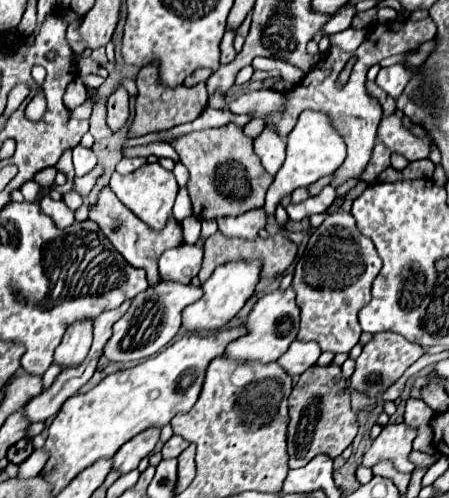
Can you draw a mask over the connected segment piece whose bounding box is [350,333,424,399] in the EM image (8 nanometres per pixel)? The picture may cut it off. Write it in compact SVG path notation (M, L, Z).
M376 333L374 339L362 349L362 355L356 359L354 375L350 377L350 387L360 393L366 393L370 399L380 397L390 385L394 385L402 373L424 353L424 347L418 343L410 343L408 339L400 337L398 333Z

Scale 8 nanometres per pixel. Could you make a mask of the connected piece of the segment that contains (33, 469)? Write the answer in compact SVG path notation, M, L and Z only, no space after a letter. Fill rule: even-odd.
M36 449L24 463L20 463L20 471L18 471L18 479L28 479L28 477L36 477L42 471L42 465L46 463L48 453L44 449Z

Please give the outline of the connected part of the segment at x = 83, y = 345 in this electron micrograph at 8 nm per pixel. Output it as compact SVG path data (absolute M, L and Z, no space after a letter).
M92 321L72 323L54 353L54 365L58 365L62 371L78 367L86 359L90 343L92 343Z

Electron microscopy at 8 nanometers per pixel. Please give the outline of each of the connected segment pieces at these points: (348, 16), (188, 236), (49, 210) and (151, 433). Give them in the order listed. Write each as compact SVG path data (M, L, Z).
M350 7L350 9L334 15L334 17L324 25L324 31L326 31L326 33L338 33L338 31L342 31L342 29L348 29L354 13L356 13L354 7Z
M186 217L180 225L182 225L184 243L194 245L198 241L198 237L200 237L200 221L196 217Z
M46 195L46 197L40 201L40 209L42 209L44 215L52 217L52 221L54 221L60 229L70 227L70 225L74 223L74 213L66 207L64 201L54 201L54 199L50 199L50 197Z
M146 429L144 433L132 437L112 457L112 469L116 469L120 475L126 475L132 469L136 469L140 459L152 453L154 445L158 443L158 437L160 437L160 429Z

